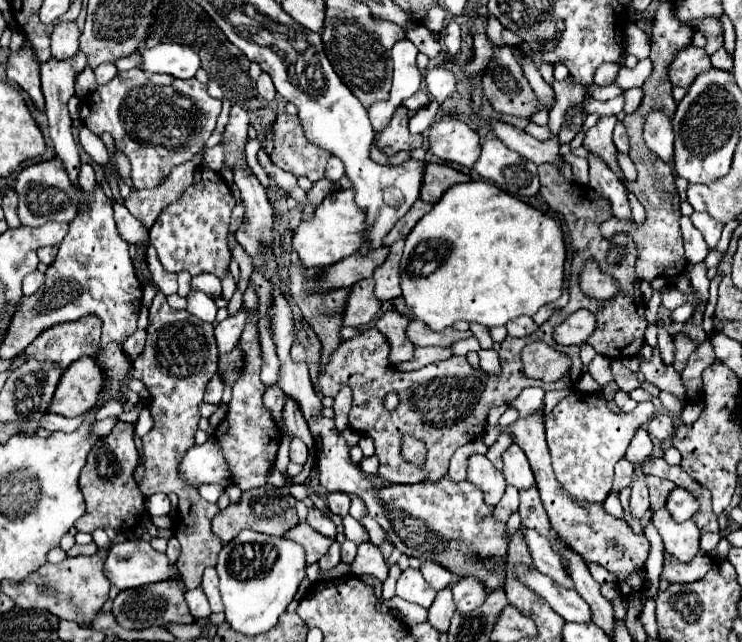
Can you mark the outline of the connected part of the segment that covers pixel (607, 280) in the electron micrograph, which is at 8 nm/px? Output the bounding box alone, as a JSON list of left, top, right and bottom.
[579,259,619,301]

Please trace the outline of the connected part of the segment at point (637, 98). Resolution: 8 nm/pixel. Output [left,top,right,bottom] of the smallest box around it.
[625,89,643,113]

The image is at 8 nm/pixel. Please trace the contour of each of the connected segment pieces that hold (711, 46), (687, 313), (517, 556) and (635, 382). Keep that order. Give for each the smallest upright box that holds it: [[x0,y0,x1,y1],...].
[[689,19,723,55],[673,295,693,323],[507,529,533,567],[611,361,639,393]]

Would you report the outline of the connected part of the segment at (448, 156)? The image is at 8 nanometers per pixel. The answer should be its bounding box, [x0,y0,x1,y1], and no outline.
[429,115,481,167]

